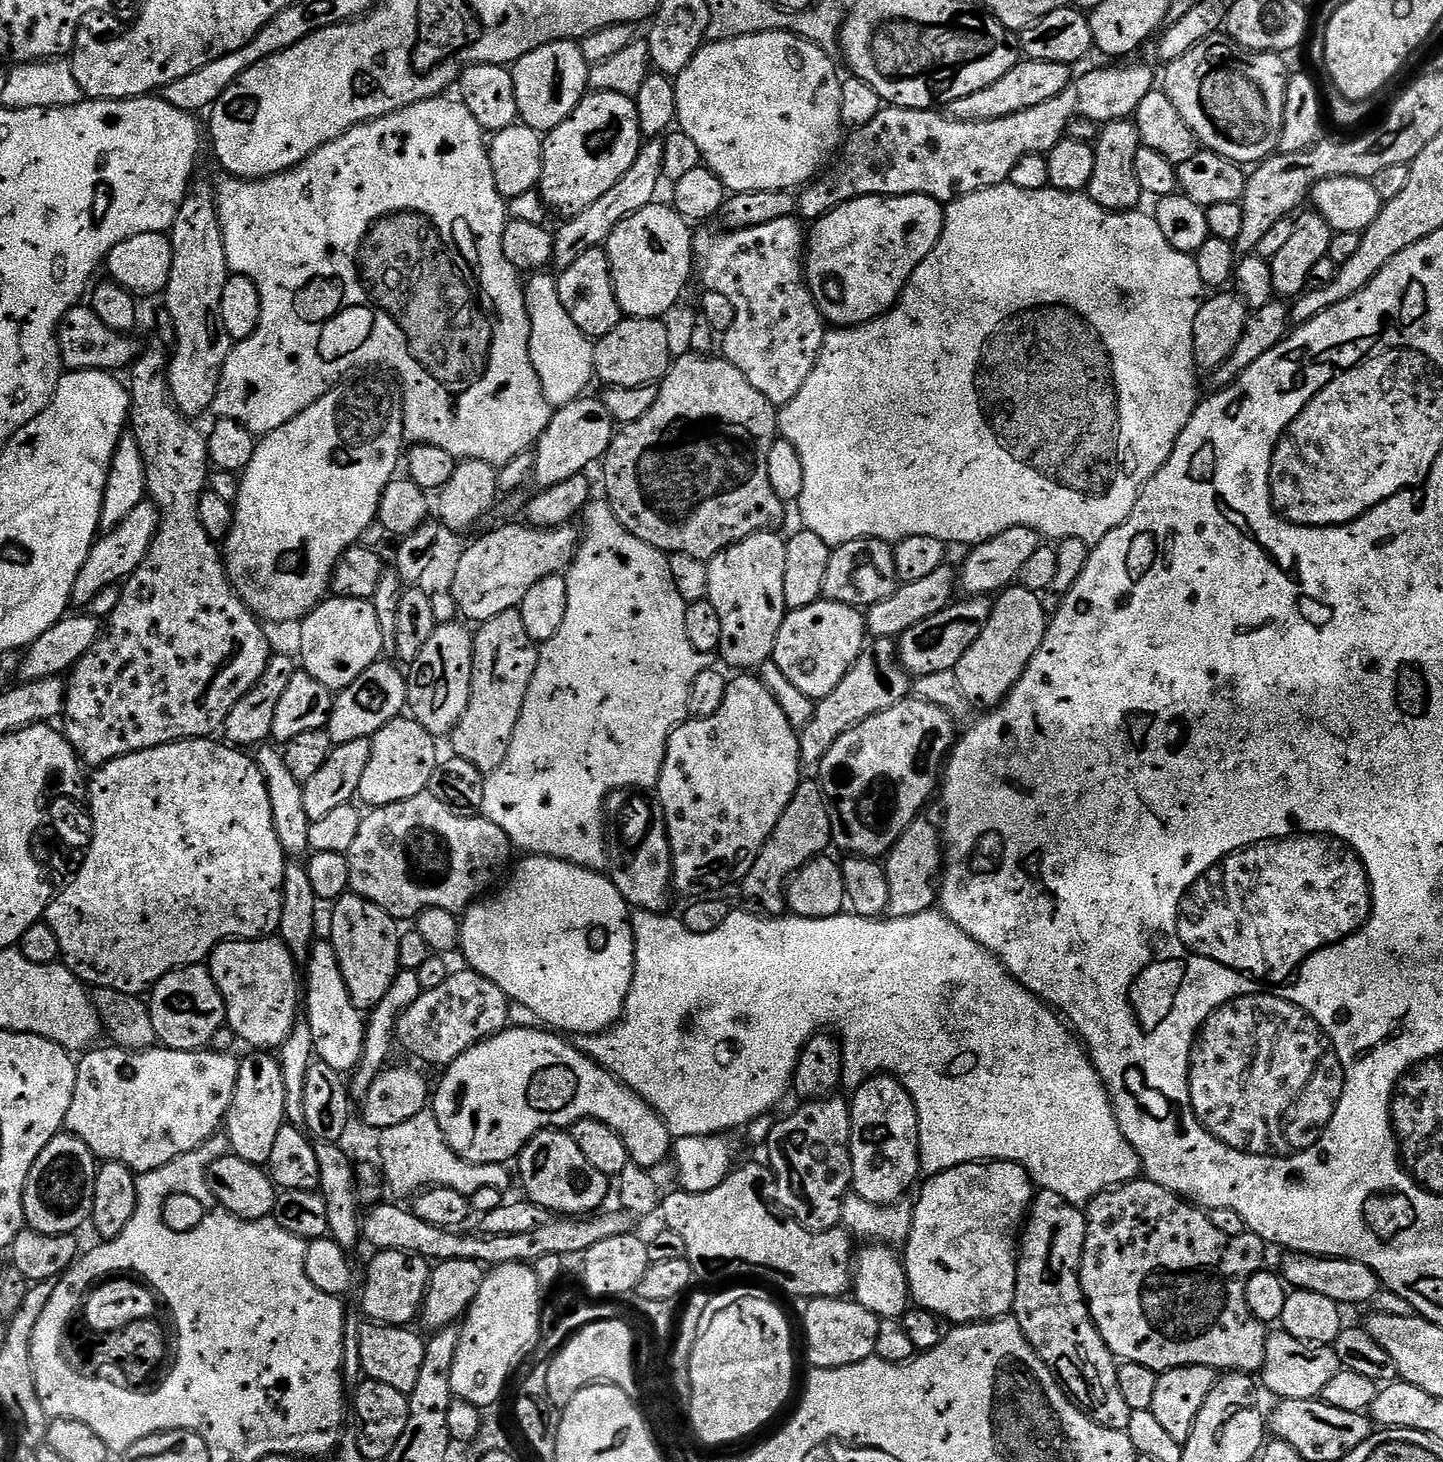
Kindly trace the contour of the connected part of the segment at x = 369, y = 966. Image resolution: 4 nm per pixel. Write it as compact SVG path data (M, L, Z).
M345 894L331 905L332 936L330 942L346 978L346 990L350 990L350 1002L360 1012L367 1013L386 998L386 988L392 985L397 972L401 971L398 958L398 942L402 935L401 925L395 916L382 910L374 902L355 894Z

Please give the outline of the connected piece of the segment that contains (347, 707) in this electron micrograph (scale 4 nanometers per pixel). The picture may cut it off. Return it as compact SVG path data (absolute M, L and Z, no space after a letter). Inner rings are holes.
M384 663L370 665L366 670L362 670L362 674L358 674L358 678L354 678L354 682L350 682L350 686L335 693L332 713L328 715L326 725L328 737L332 739L333 745L369 739L378 730L382 730L386 722L396 719L405 711L408 702L405 673L400 673L392 664Z

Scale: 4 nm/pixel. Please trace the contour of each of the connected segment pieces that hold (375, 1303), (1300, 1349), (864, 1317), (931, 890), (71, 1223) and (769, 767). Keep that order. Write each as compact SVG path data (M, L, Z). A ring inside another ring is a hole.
M381 1252L368 1264L368 1273L364 1276L364 1293L360 1296L360 1308L365 1312L369 1321L377 1324L390 1324L394 1328L411 1325L412 1319L421 1315L424 1306L424 1294L428 1289L430 1264L423 1256L416 1256L413 1252Z
M1283 1330L1269 1335L1262 1377L1264 1384L1280 1400L1315 1400L1326 1390L1326 1382L1341 1370L1335 1347L1327 1344L1307 1344Z
M812 1298L804 1308L804 1340L808 1343L808 1360L812 1368L841 1368L873 1359L878 1342L880 1317L870 1314L866 1306L852 1298Z
M917 818L906 826L883 861L886 886L890 886L887 915L891 918L914 918L914 914L933 911L938 900L938 877L944 867L942 832L939 827Z
M55 1136L38 1154L24 1187L24 1223L33 1232L67 1236L89 1223L98 1161L77 1136Z
M752 674L737 676L740 676L737 680L735 678L729 679L726 698L722 702L722 707L718 709L718 714L701 720L689 718L684 723L679 724L668 736L666 758L662 762L660 777L654 789L655 795L660 795L658 803L661 810L664 811L664 825L668 827L668 841L672 847L672 883L677 893L680 891L684 896L689 895L688 897L696 894L691 894L691 892L696 892L699 888L716 888L719 884L730 883L731 880L733 882L743 880L750 870L750 866L754 866L766 838L770 838L778 818L782 818L782 810L786 810L790 798L794 798L794 790L800 785L802 779L802 773L800 773L800 768L802 769L800 738L797 729L792 728L790 722L786 722L786 714L782 714L782 706L778 706L778 702L774 702L774 694L770 694L770 690L760 679Z

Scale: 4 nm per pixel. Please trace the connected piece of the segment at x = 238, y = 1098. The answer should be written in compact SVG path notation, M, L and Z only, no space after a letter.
M252 1050L247 1053L248 1057L240 1060L238 1078L234 1086L232 1101L228 1107L226 1117L226 1137L231 1155L242 1158L251 1164L267 1165L270 1158L270 1150L274 1150L274 1141L278 1138L278 1130L285 1127L286 1117L286 1082L282 1082L282 1070L279 1059L275 1055L264 1050Z

